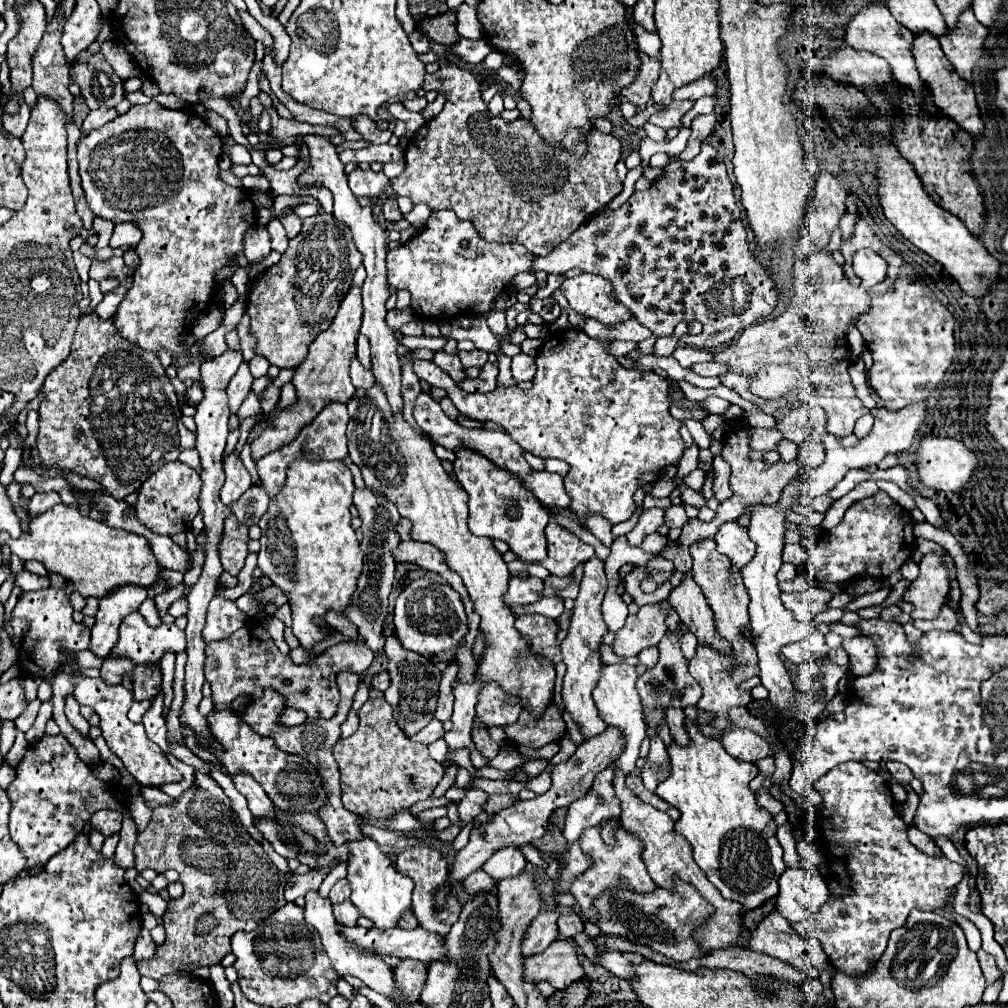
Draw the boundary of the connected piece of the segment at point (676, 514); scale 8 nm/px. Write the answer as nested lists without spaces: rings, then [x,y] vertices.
[[[670,506],[666,510],[666,526],[668,528],[682,528],[688,524],[688,516],[684,512],[684,506]]]

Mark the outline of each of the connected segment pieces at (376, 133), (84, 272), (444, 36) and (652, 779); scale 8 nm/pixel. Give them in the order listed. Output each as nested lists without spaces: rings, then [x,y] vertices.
[[[358,115],[352,118],[352,126],[356,128],[356,132],[362,134],[364,140],[368,140],[370,144],[382,144],[382,142],[388,142],[392,132],[390,130],[380,130],[374,122],[362,122],[360,118],[370,118],[367,115]]]
[[[74,252],[74,264],[76,264],[76,270],[78,270],[78,274],[80,274],[80,280],[82,280],[82,282],[88,282],[90,260],[88,260],[82,252]]]
[[[448,10],[438,16],[424,16],[418,24],[416,30],[420,30],[428,40],[438,42],[438,44],[454,44],[460,36],[456,32],[456,16],[454,10]]]
[[[654,734],[654,736],[650,738],[648,762],[646,762],[644,768],[642,768],[644,786],[646,786],[650,792],[654,792],[654,790],[658,788],[658,784],[664,782],[664,780],[670,776],[670,770],[672,770],[672,764],[670,764],[670,758],[668,758],[666,746],[662,744],[660,736]]]

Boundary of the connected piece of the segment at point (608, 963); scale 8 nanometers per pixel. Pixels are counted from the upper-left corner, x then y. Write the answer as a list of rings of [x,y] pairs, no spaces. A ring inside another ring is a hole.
[[[598,950],[600,954],[600,964],[604,968],[608,968],[612,974],[634,982],[636,974],[634,974],[634,964],[644,962],[646,958],[642,954],[628,954],[628,952],[610,952],[610,950]]]

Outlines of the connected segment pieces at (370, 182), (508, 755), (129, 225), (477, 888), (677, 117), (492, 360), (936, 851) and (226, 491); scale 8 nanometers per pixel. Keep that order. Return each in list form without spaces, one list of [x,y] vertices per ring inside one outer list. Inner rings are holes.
[[[356,168],[354,172],[348,174],[348,185],[350,190],[354,192],[354,196],[378,198],[382,192],[386,192],[388,178],[382,172]]]
[[[504,746],[500,750],[500,754],[496,758],[492,758],[490,766],[500,768],[500,770],[514,770],[514,768],[522,766],[524,762],[526,762],[526,756],[520,750],[516,750],[512,746]]]
[[[122,222],[114,226],[110,246],[112,248],[120,248],[120,246],[134,248],[140,242],[140,238],[142,238],[142,230],[134,222]]]
[[[476,870],[476,872],[472,872],[472,874],[464,880],[464,886],[466,886],[466,890],[468,890],[470,894],[480,894],[480,892],[492,890],[494,884],[496,884],[496,882],[490,880],[484,870]]]
[[[682,100],[678,104],[672,104],[668,110],[664,112],[656,112],[650,116],[648,122],[656,124],[656,126],[662,126],[662,128],[680,128],[682,126],[682,118],[692,110],[694,106],[694,100]]]
[[[489,353],[488,360],[481,369],[481,373],[475,380],[466,379],[459,384],[460,388],[468,393],[487,393],[497,388],[497,376],[499,374],[497,356]]]
[[[908,826],[906,834],[908,834],[908,840],[910,840],[918,850],[922,850],[924,854],[928,854],[928,856],[938,856],[938,858],[942,858],[942,856],[944,856],[944,854],[942,854],[942,850],[936,846],[934,838],[930,838],[930,836],[922,834],[918,828]]]
[[[236,454],[226,456],[224,472],[226,472],[226,482],[222,486],[220,498],[222,498],[222,504],[230,506],[252,486],[252,480],[250,480],[250,474],[246,472],[246,468],[242,466],[242,462]]]

